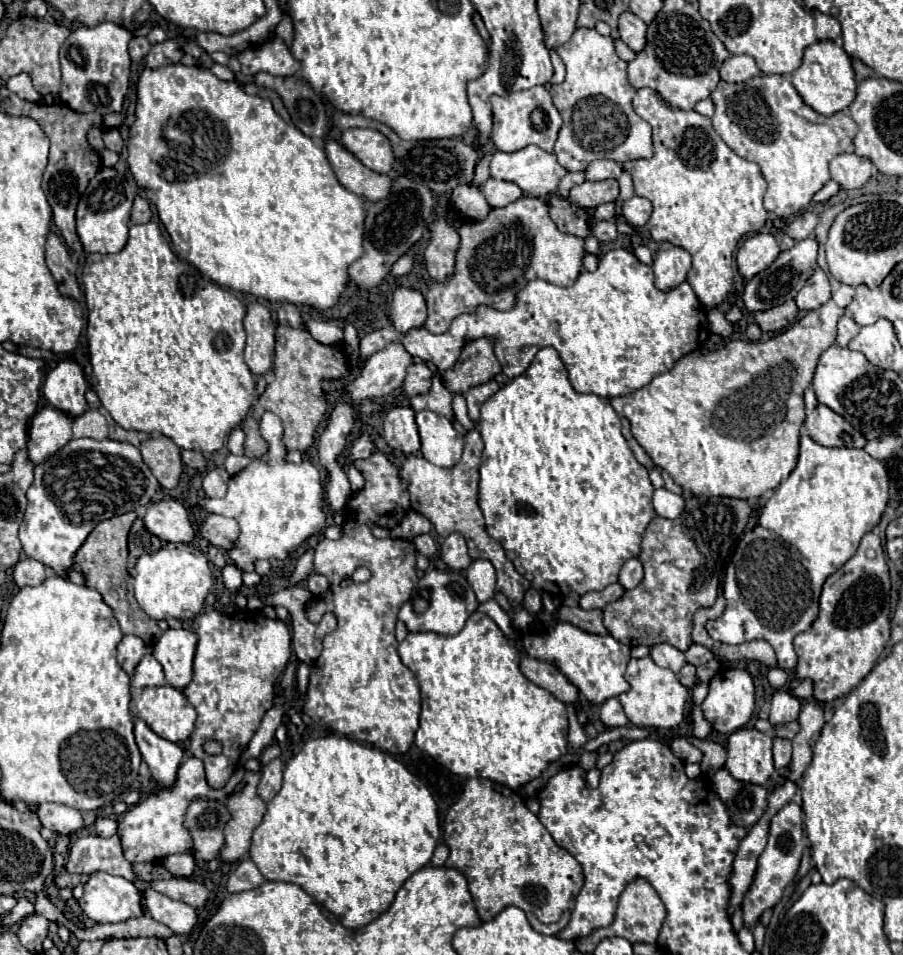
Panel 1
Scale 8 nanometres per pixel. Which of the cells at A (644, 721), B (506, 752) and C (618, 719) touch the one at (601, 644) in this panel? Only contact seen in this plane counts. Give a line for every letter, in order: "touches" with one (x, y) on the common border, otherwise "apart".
A: touches (626, 678)
B: touches (495, 623)
C: touches (607, 699)

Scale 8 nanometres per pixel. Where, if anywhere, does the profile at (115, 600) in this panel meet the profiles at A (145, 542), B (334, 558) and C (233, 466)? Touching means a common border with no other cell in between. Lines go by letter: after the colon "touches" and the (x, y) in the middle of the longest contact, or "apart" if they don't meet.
A: touches (127, 544)
B: apart
C: apart

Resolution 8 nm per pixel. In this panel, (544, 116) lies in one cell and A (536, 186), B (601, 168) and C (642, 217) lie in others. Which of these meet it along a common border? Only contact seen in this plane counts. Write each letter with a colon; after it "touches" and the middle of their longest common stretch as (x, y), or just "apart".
A: touches (522, 148)
B: apart
C: apart

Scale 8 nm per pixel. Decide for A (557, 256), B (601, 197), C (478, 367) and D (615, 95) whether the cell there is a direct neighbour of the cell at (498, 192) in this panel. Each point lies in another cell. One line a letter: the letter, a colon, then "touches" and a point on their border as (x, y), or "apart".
A: touches (508, 203)
B: apart
C: apart
D: apart

